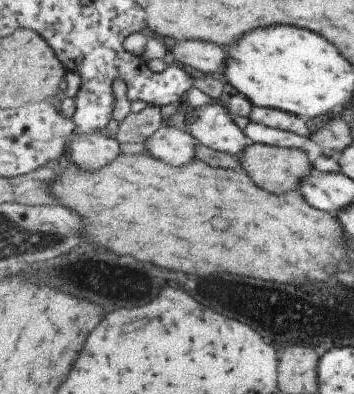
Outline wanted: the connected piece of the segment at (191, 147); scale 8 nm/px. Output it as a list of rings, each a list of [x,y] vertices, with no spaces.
[[[162,124],[161,128],[144,143],[145,148],[155,158],[175,166],[183,166],[197,159],[200,142],[187,130],[176,125]]]

